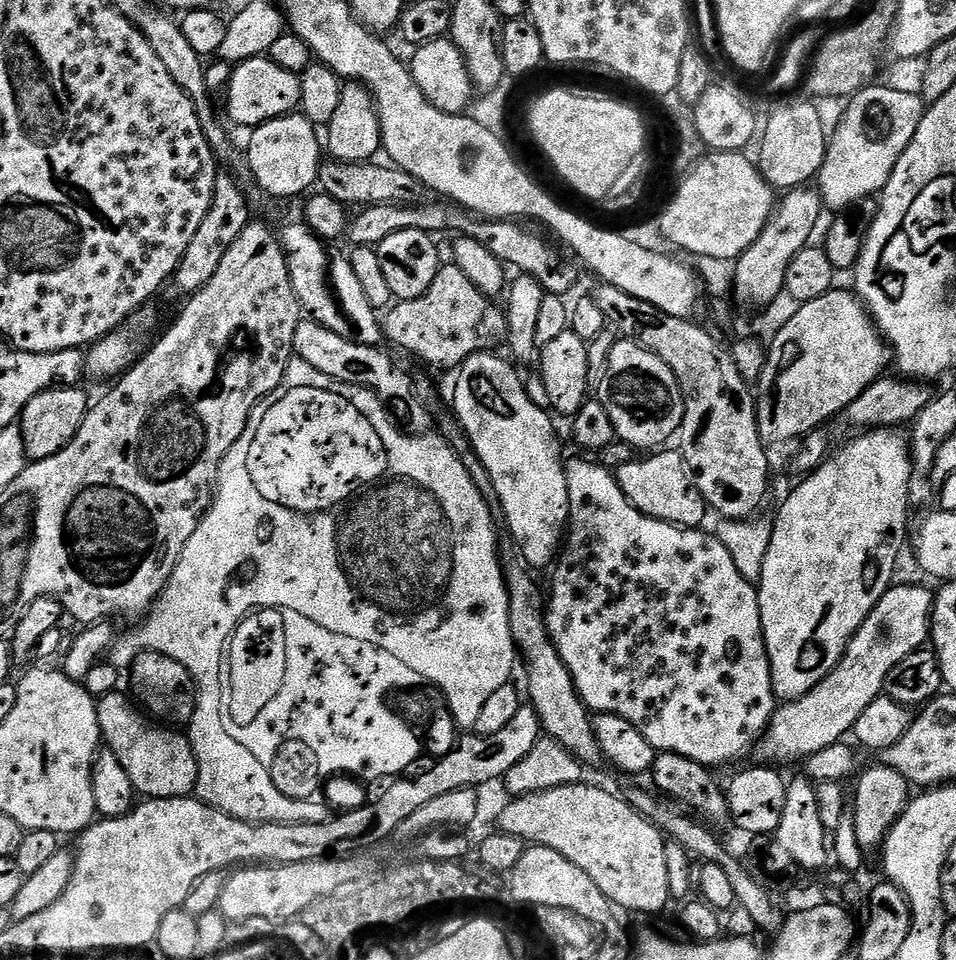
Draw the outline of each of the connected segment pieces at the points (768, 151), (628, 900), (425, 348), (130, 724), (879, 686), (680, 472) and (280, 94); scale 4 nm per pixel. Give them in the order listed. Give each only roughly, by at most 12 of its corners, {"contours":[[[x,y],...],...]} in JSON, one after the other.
{"contours":[[[804,100],[774,109],[758,167],[776,190],[815,181],[824,120]],[[589,782],[509,799],[499,831],[617,909],[670,903],[666,837]],[[455,264],[383,317],[436,368],[499,349],[508,318]],[[117,690],[96,700],[107,751],[141,797],[191,797],[196,749]],[[900,584],[838,666],[781,703],[761,761],[800,760],[855,729],[886,674],[929,643],[933,589]],[[660,450],[615,469],[642,514],[699,529],[710,509],[683,455]],[[267,55],[233,67],[227,119],[251,130],[300,106],[302,82]]]}

